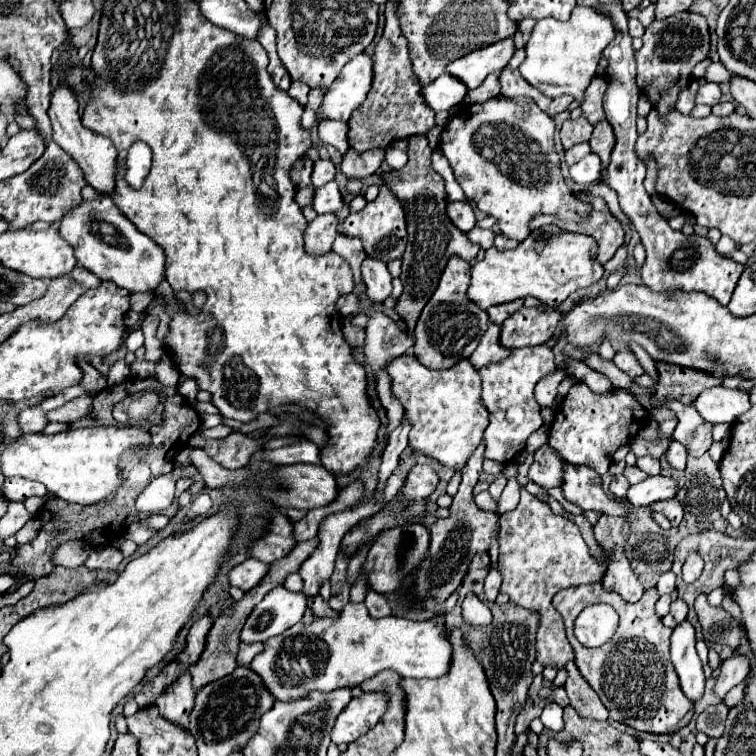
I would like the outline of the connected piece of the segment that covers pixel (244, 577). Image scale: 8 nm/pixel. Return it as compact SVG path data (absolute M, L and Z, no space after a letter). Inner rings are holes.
M246 559L244 563L236 565L230 571L230 583L232 583L232 587L238 587L242 591L250 591L264 579L264 575L268 575L268 571L270 571L268 563L260 563L256 559Z

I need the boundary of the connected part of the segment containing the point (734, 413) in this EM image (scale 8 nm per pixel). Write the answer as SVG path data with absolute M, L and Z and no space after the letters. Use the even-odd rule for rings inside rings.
M716 385L712 389L706 389L698 397L694 401L694 407L708 423L732 425L744 411L748 411L750 399L748 399L748 391Z

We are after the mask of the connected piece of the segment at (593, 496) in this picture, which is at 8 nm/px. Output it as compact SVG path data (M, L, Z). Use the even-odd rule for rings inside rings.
M566 467L564 483L562 483L564 495L568 501L580 505L584 511L598 511L606 515L626 517L632 509L628 501L618 501L612 495L606 495L602 487L602 477L596 475L590 467Z

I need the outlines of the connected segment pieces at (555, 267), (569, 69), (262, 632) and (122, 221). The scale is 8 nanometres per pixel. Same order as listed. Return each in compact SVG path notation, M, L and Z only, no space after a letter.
M556 225L540 227L540 231L532 231L512 251L498 251L496 247L486 249L482 259L472 265L468 297L480 309L488 309L498 303L532 295L544 305L556 309L570 293L602 279L604 265L596 259L596 247L596 239L588 235L570 233Z
M576 5L568 21L546 17L536 23L532 37L526 43L526 61L518 69L522 77L530 85L538 87L544 95L558 97L568 93L578 103L582 103L584 89L596 75L602 51L612 41L614 35L616 29L610 15L604 15L602 11L596 11L592 7Z
M284 587L270 591L250 613L240 631L242 643L266 643L270 637L284 633L304 615L306 599L302 593L290 593Z
M110 197L82 201L62 219L60 235L74 247L78 265L90 269L104 281L114 281L118 287L124 287L132 293L154 291L164 279L164 251L132 225L118 211Z

